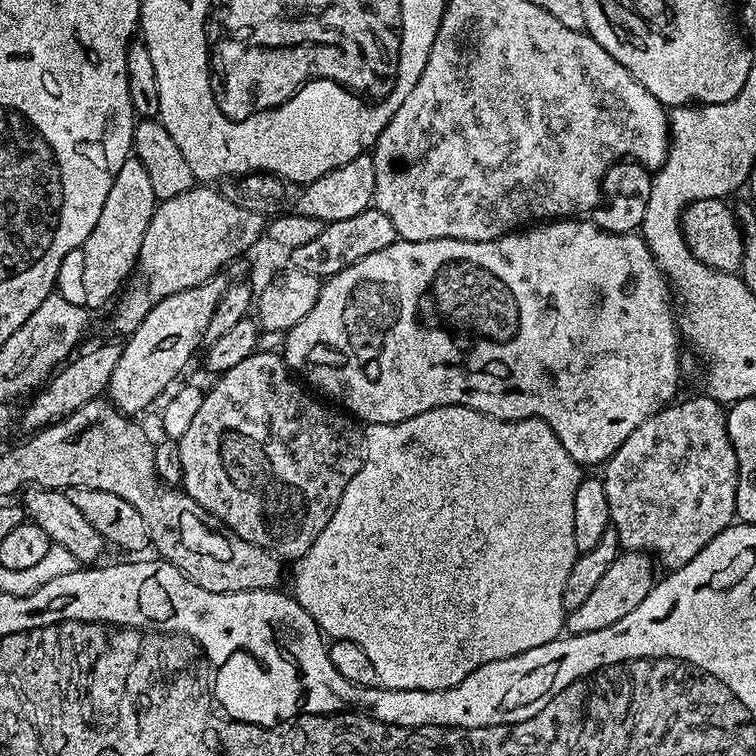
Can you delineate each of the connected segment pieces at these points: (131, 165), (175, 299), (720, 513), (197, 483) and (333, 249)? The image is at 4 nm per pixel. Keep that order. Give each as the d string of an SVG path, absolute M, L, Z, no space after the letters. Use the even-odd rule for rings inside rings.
M135 158L122 162L118 178L114 178L114 186L110 186L110 194L106 194L102 214L98 214L98 222L94 222L94 230L90 230L84 243L84 292L92 292L92 296L88 296L89 310L98 310L108 299L111 301L133 275L142 250L142 238L146 238L146 226L150 226L157 203L146 166Z
M217 274L205 284L162 298L162 302L154 305L150 314L146 314L146 318L142 318L139 326L125 339L128 341L123 341L118 366L114 366L114 374L110 374L106 391L107 399L121 412L137 414L156 399L159 401L177 383L176 375L187 366L196 347L205 343L210 314L214 314L214 306L218 306L222 294L228 289L229 281L222 277Z
M707 394L692 396L689 400L677 399L646 418L603 465L602 479L612 519L610 526L618 534L623 551L647 552L664 570L681 568L710 542L710 538L736 520L738 462L726 434L725 411L725 405Z
M257 350L217 380L220 381L212 389L204 392L204 401L198 406L198 414L194 414L194 422L190 422L186 434L179 439L183 491L238 538L275 552L281 561L295 562L307 554L310 546L314 546L314 538L326 530L326 522L334 518L334 510L338 510L338 502L342 502L350 478L354 478L362 466L364 433L361 425L313 395L293 375L279 351Z
M375 206L362 210L362 214L354 214L354 218L342 218L330 220L325 223L322 234L316 235L310 242L291 249L291 267L298 270L306 270L306 274L314 274L321 278L327 278L346 270L346 266L354 266L354 262L362 262L378 250L386 250L398 239L394 230L394 222L382 214Z

